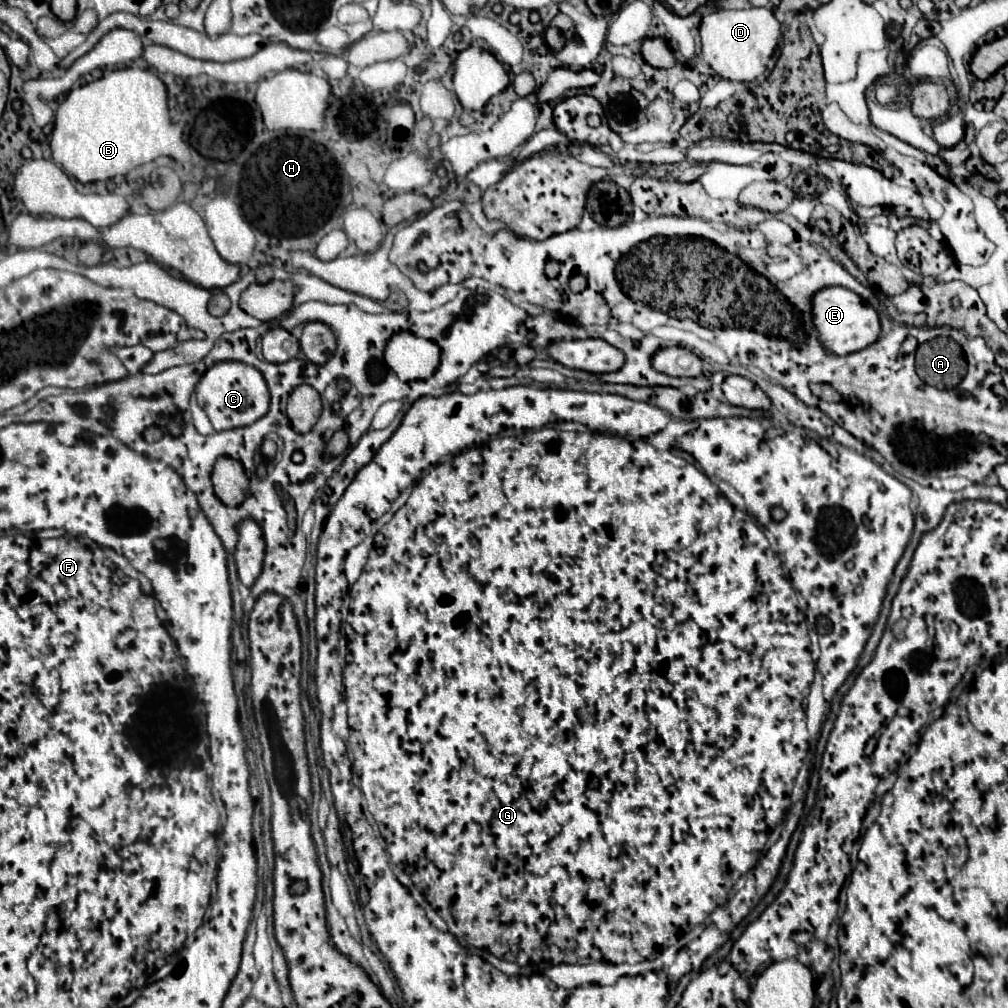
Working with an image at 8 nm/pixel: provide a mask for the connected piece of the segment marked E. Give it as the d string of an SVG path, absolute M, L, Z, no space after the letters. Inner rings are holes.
M825 287L819 289L811 299L811 323L819 333L821 345L833 355L849 355L865 349L877 341L881 333L879 317L873 307L869 307L857 293L845 287Z

